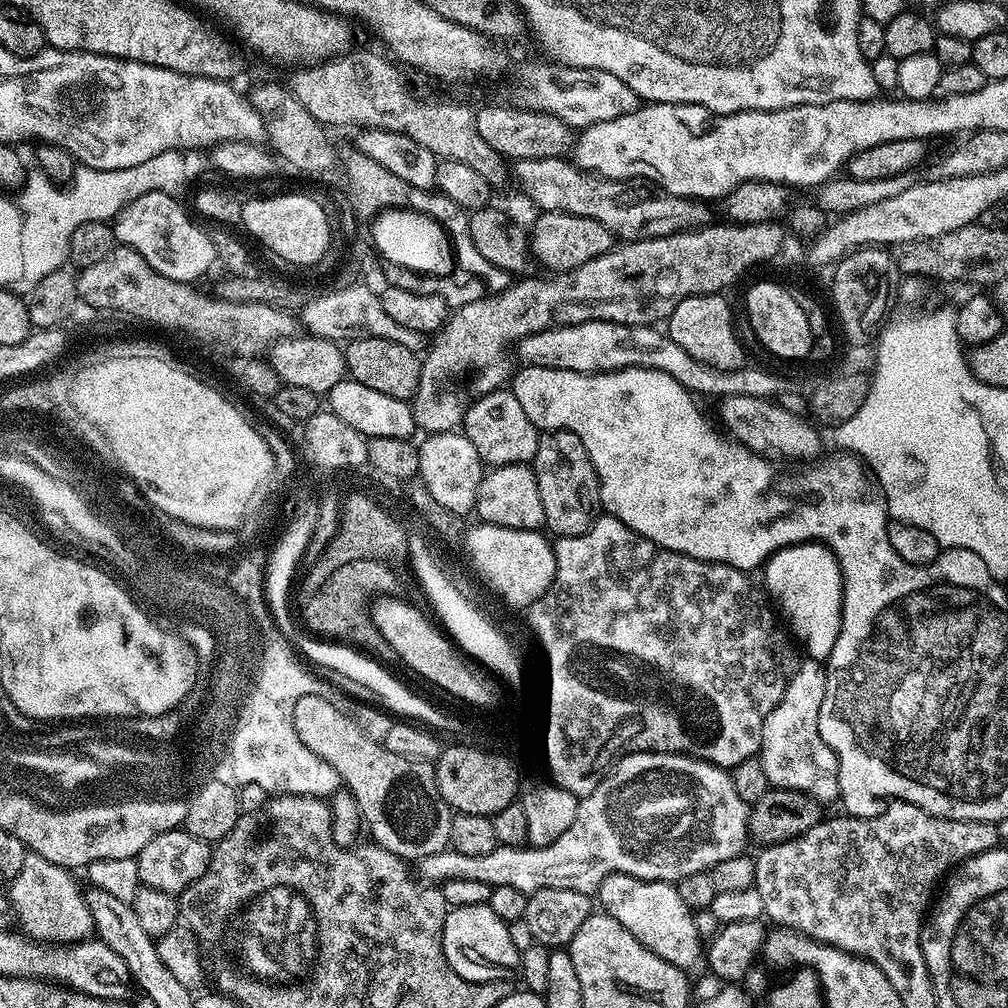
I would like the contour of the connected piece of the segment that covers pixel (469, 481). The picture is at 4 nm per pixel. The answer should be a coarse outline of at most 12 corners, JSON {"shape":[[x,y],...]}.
{"shape":[[463,431],[419,441],[418,480],[461,518],[486,471]]}

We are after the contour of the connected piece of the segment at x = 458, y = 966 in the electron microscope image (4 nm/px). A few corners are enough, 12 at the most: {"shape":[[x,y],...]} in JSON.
{"shape":[[488,904],[452,908],[448,965],[481,984],[512,980],[520,954]]}

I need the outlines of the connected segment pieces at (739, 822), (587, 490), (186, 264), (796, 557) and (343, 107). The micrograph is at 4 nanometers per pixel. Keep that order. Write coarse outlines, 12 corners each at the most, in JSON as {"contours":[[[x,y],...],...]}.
{"contours":[[[664,754],[583,797],[550,846],[445,850],[428,882],[596,894],[677,882],[750,844],[715,764]],[[545,431],[530,467],[544,528],[598,519],[600,479],[578,434]],[[161,192],[114,218],[116,239],[158,274],[196,282],[214,242]],[[823,543],[768,557],[764,584],[809,657],[834,650],[844,579]],[[387,55],[298,69],[325,126],[409,136],[499,185],[506,160],[472,108],[412,92]]]}

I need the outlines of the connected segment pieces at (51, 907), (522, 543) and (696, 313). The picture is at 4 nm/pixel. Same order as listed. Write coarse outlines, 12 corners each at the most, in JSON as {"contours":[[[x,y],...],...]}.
{"contours":[[[29,852],[10,899],[31,939],[93,935],[71,871]],[[483,522],[466,532],[477,570],[526,610],[556,577],[539,531]],[[720,294],[691,296],[666,331],[718,370],[745,367],[732,308]]]}

